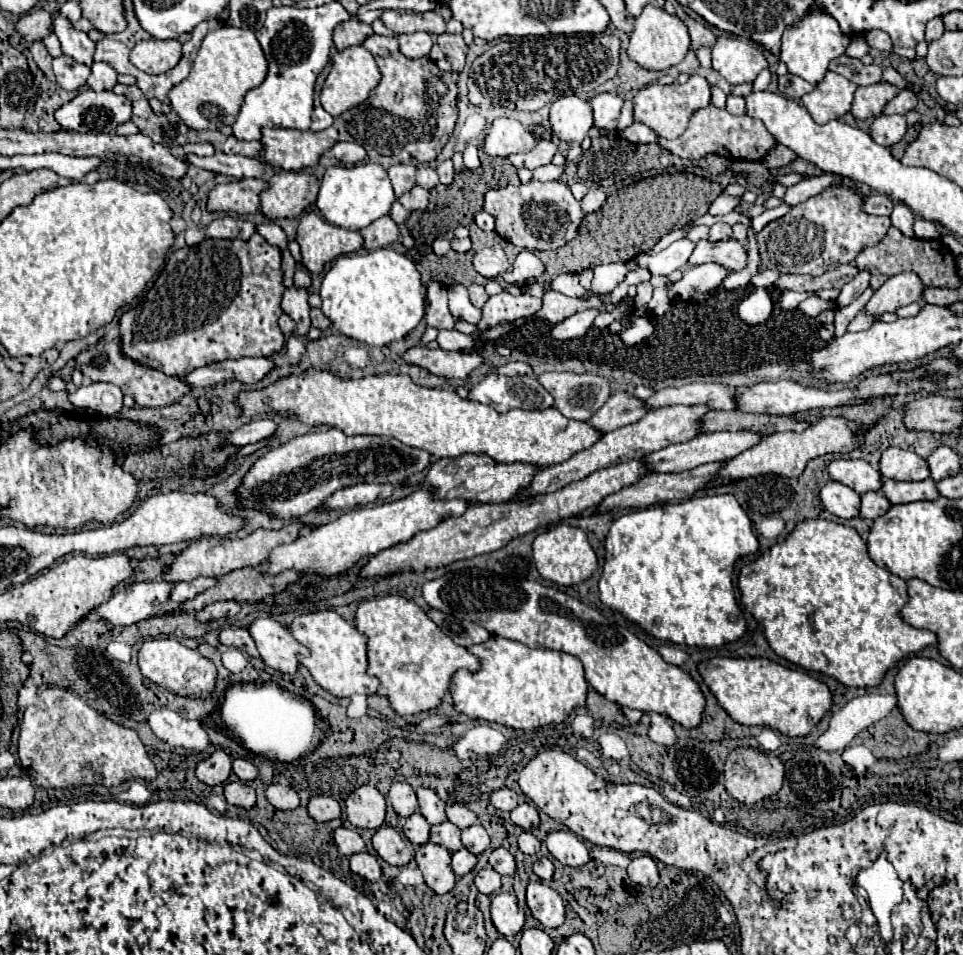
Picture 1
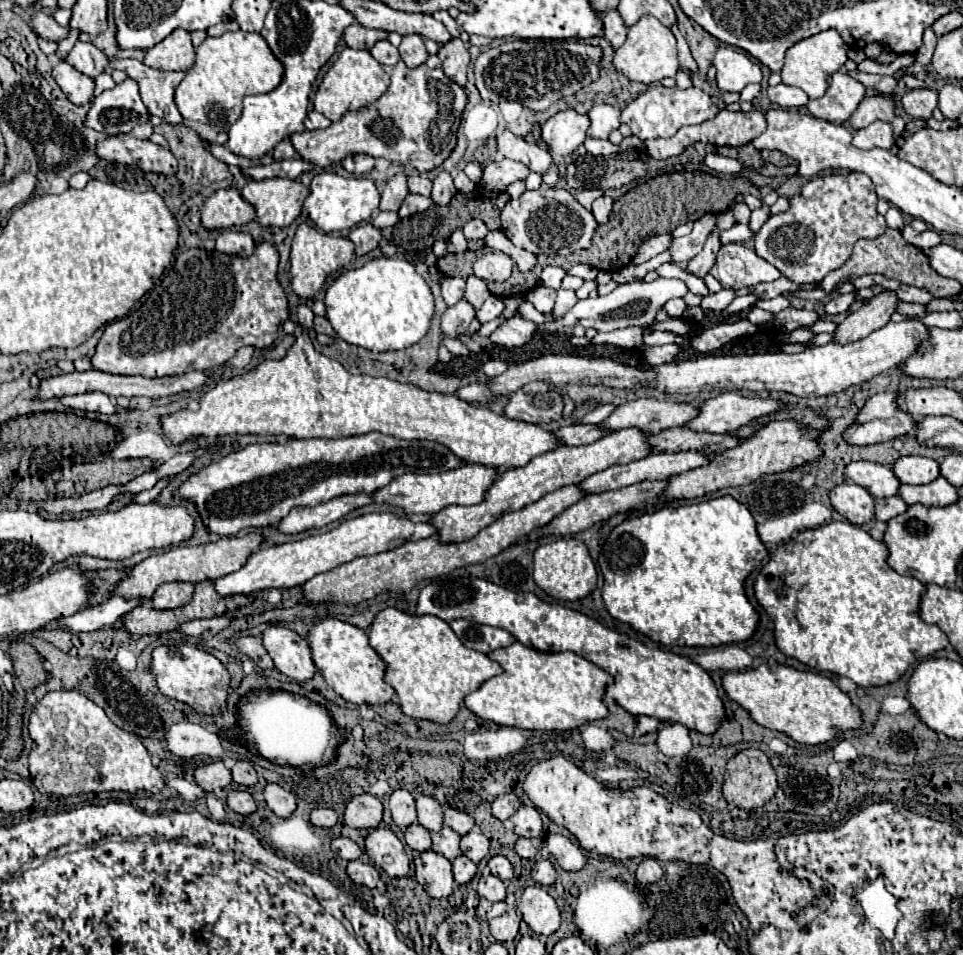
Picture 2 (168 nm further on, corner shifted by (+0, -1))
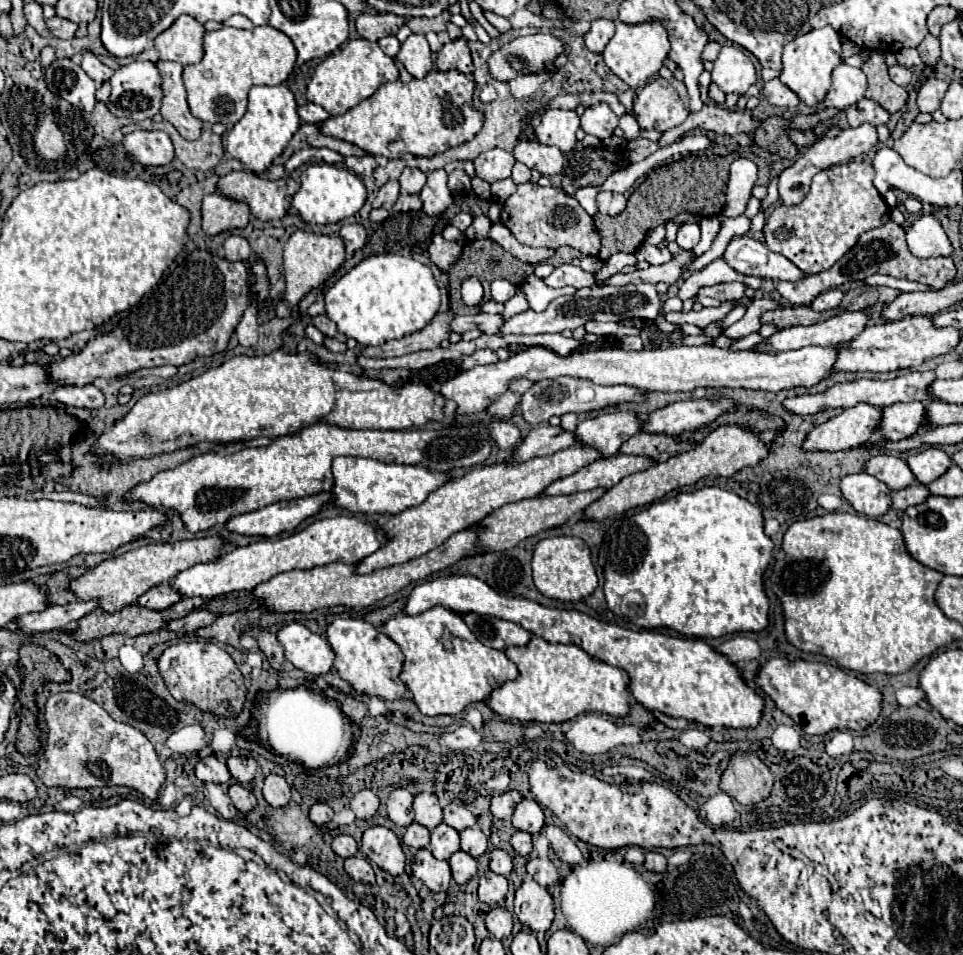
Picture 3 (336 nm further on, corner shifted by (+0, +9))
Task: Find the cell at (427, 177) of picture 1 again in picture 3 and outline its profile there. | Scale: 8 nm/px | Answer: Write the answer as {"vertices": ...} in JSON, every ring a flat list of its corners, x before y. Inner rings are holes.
{"vertices":[[404,168,400,176,400,192,402,194,418,194,426,184,426,174,418,168]]}

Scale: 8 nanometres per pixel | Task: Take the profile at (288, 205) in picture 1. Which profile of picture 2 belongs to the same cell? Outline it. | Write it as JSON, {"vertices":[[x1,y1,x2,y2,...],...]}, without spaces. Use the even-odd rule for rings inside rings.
{"vertices":[[270,178,270,180,246,180,240,188,240,196,254,206,260,226,290,226,302,212,302,204,308,196,308,188,300,180]]}

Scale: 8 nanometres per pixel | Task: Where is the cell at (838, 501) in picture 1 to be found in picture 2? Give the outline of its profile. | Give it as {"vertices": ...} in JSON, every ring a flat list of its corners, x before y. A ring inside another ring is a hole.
{"vertices":[[850,480,830,492,830,502,848,522,856,526,862,526,874,518,874,496]]}

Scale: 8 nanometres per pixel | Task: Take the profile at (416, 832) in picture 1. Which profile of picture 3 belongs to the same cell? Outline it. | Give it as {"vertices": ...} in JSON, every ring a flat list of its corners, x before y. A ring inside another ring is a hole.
{"vertices":[[412,822,410,826,406,826,406,832,404,832,402,840,410,848,426,848,430,844,430,830,424,828,418,822]]}

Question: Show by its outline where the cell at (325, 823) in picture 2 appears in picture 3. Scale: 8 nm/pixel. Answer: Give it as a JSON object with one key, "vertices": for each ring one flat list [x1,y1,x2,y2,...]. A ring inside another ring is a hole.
{"vertices":[[316,802,316,804,310,808,310,820,312,820,314,824,324,824,324,822,332,820,332,816,334,816,334,810,332,810,328,804,324,804,324,802]]}

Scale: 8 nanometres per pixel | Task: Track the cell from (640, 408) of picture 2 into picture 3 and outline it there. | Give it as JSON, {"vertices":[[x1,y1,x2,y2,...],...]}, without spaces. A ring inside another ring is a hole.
{"vertices":[[634,410,598,414,578,424,576,436,580,436,582,444,600,448,602,456,612,456,622,442,642,430,642,424,644,420]]}

